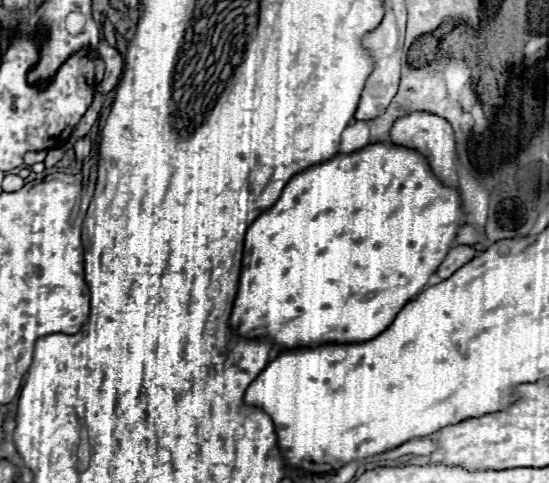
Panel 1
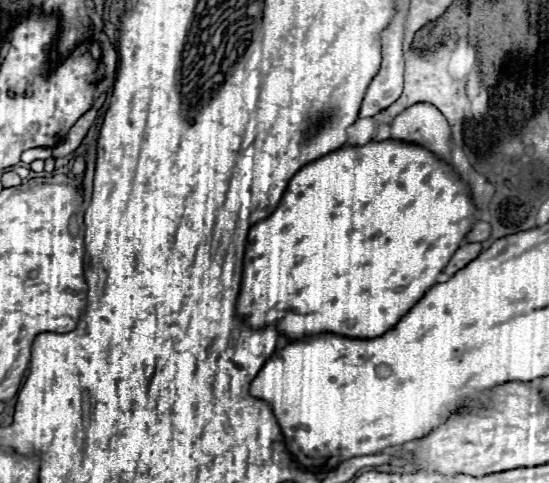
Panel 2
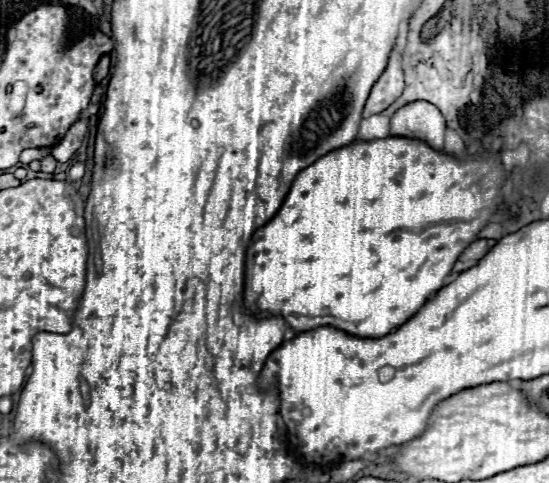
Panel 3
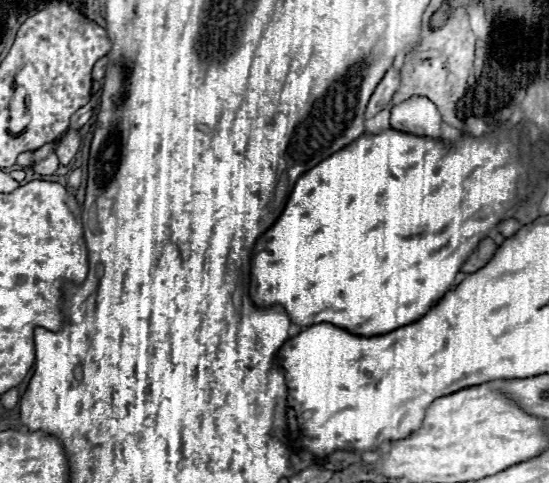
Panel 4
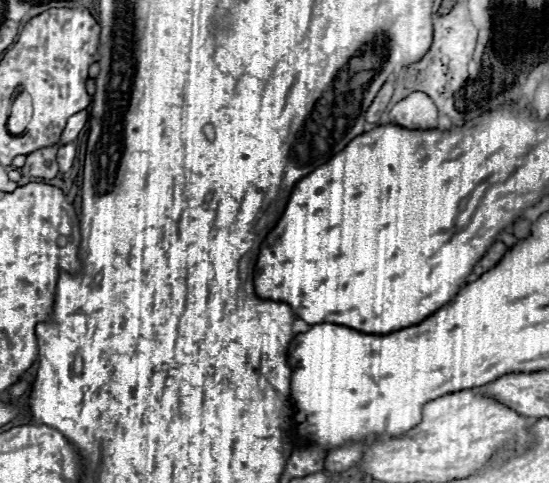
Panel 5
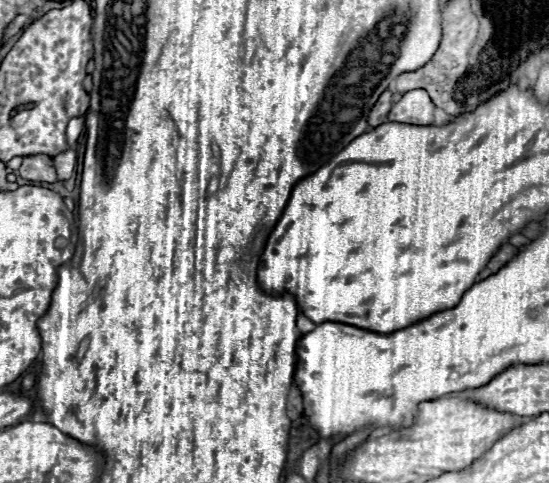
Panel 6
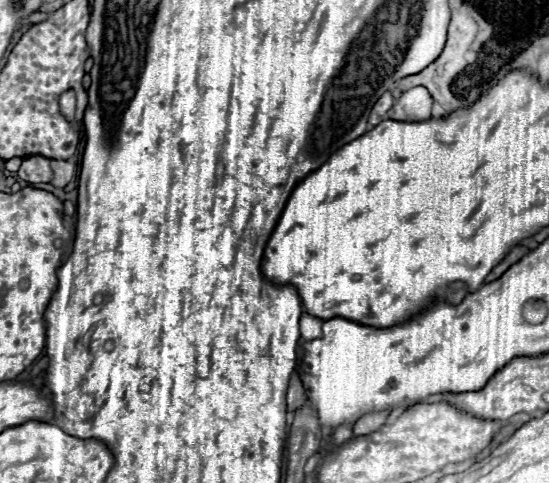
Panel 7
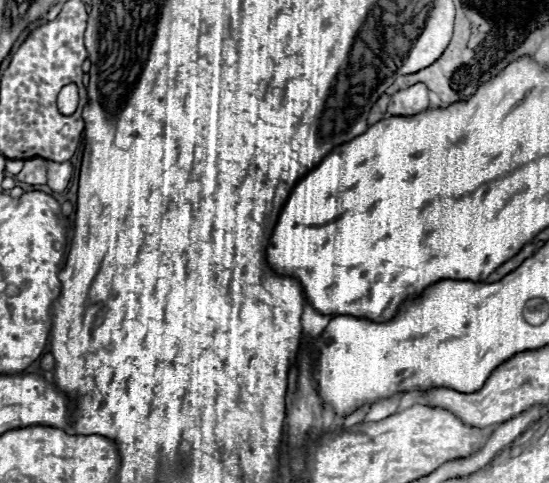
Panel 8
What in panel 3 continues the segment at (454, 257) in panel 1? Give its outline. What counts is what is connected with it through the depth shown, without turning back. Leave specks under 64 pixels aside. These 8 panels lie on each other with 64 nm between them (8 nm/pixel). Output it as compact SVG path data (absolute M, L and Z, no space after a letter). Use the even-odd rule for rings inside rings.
M474 240L474 244L470 244L470 248L466 248L466 252L458 258L458 262L452 268L452 274L460 274L472 266L476 266L490 250L490 240Z

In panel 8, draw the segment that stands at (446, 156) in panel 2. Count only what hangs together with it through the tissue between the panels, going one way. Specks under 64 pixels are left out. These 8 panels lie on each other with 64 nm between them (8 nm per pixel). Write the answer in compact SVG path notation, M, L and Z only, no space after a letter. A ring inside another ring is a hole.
M414 84L410 88L398 90L392 94L392 100L388 104L390 116L414 116L422 110L426 110L428 104L428 88L424 84Z

